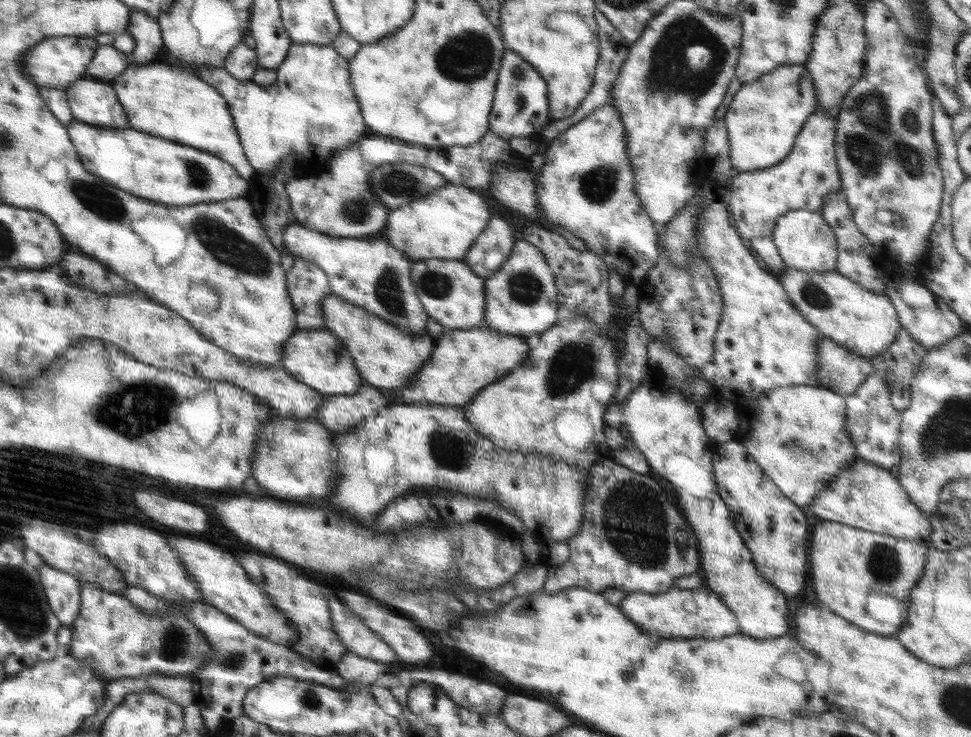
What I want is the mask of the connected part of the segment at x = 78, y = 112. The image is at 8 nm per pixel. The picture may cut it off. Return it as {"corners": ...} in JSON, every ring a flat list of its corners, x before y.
{"corners":[[82,78,65,90,74,120,103,128,131,128,128,114,109,81]]}

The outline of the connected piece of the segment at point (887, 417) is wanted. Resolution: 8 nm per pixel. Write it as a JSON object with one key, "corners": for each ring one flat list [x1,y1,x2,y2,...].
{"corners":[[870,374,860,386,849,395,845,395,846,427,856,453,867,462,872,462,887,471,894,469,900,462,899,438,902,411,896,407,894,396,886,381,878,374]]}

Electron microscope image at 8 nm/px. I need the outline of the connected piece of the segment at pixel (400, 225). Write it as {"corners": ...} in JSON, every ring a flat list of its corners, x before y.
{"corners":[[450,182,424,196,426,198,416,198,400,208,390,210,383,229,390,246,409,255,414,261,425,259,462,261,490,220,488,204,478,192,474,192,474,189]]}

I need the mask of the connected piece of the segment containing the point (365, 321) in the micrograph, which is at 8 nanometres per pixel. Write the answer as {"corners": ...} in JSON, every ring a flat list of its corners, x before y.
{"corners":[[332,294,323,299,324,330,334,333,348,349,366,384,380,390,408,388,418,370,433,356,436,340,430,335,420,337,404,333,382,318,349,304]]}

